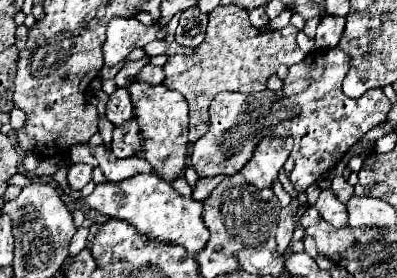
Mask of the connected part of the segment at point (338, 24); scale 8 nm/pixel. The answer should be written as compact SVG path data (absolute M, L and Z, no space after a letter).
M323 16L319 28L317 28L317 38L315 38L315 48L317 50L331 50L339 44L341 36L345 30L345 18L337 16Z

